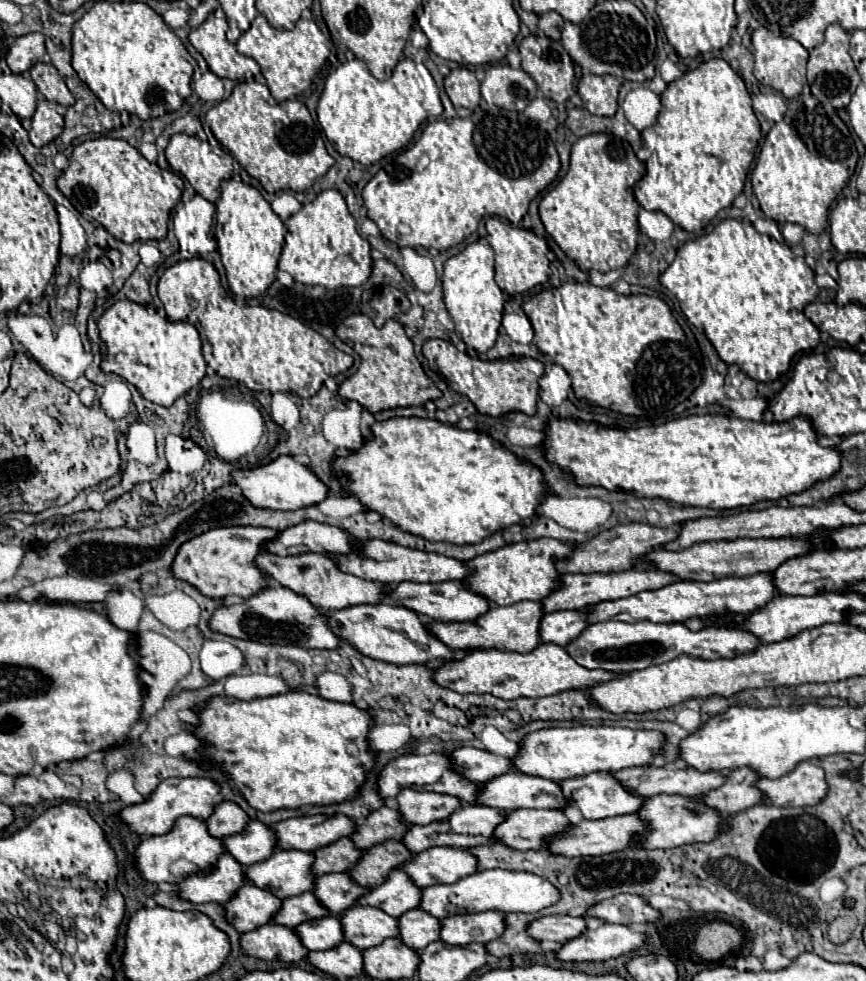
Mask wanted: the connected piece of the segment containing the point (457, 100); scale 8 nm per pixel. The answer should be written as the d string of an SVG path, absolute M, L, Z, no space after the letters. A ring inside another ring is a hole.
M464 66L454 68L446 80L444 80L444 88L446 94L450 96L452 104L456 108L478 108L480 104L480 82L476 78L476 74Z

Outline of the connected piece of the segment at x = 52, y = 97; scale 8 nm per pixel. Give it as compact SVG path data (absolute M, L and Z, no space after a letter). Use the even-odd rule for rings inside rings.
M42 62L34 64L30 68L30 78L34 80L40 94L44 94L48 102L58 102L66 108L74 104L74 96L70 94L64 78L58 74L58 70L52 64L42 64Z

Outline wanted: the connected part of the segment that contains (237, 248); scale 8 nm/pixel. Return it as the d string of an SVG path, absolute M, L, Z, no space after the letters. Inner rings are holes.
M224 180L220 184L222 196L216 202L216 244L226 268L226 280L234 296L256 298L262 296L276 280L278 258L284 244L286 228L274 214L262 194L244 182Z

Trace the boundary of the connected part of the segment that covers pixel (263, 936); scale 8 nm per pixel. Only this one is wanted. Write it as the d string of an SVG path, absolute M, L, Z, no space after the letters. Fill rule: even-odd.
M266 924L266 928L246 932L242 934L240 944L246 954L262 960L300 962L310 952L302 944L296 928L288 928L282 924Z

